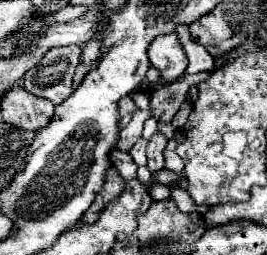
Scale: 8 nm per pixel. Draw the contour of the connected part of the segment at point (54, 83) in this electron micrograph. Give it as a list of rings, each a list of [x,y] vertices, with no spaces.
[[[75,44],[49,50],[33,70],[25,72],[23,88],[33,96],[41,96],[51,100],[53,104],[61,104],[73,92],[73,74],[79,64],[79,58],[81,58],[81,46],[75,46]]]

